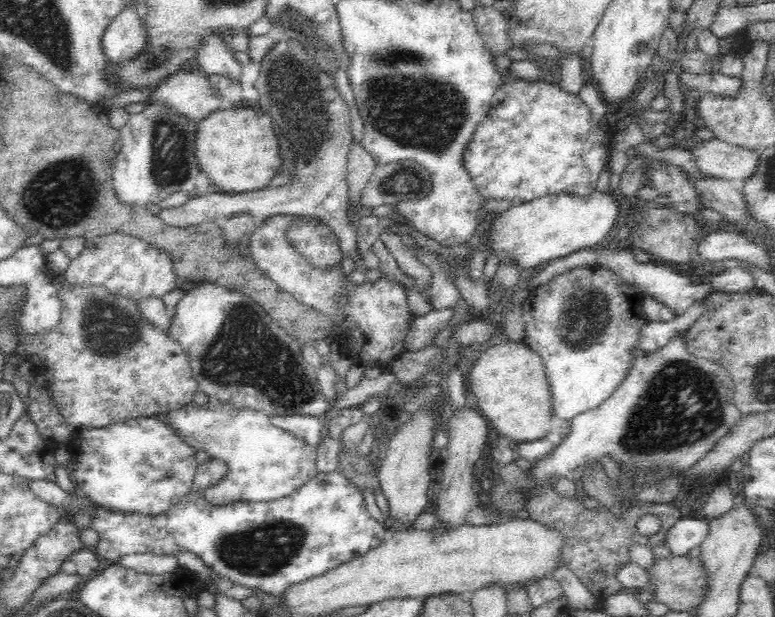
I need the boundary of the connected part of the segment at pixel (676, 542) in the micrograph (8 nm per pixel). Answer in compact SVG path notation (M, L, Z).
M685 511L683 517L670 528L668 532L668 540L666 540L666 546L672 552L673 555L686 555L689 550L700 546L706 536L710 532L710 521L706 517L700 516L691 516L688 515Z

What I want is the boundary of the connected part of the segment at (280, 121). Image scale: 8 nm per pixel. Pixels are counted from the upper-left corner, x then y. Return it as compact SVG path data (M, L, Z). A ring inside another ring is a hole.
M282 37L262 59L255 82L259 92L257 110L269 112L272 122L278 124L274 128L282 128L290 141L294 178L283 186L267 186L250 192L224 193L212 189L206 194L189 196L174 208L158 208L157 218L181 229L186 228L186 224L202 224L204 220L223 222L238 212L250 212L259 221L275 215L308 216L310 213L337 230L342 251L354 261L355 270L362 272L368 283L376 283L382 279L382 271L364 266L357 244L357 227L352 227L348 217L346 163L347 148L352 140L350 109L336 90L334 78L317 70L309 56L299 42Z

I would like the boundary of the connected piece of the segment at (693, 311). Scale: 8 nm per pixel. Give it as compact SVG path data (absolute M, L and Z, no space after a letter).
M704 299L692 304L683 314L675 315L668 321L648 321L648 324L644 324L644 328L640 330L639 348L646 354L660 351L667 346L673 336L688 329L703 312Z

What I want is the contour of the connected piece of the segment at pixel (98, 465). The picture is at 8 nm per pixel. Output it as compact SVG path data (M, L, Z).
M150 415L150 416L137 416L130 417L123 421L114 421L112 424L107 424L102 428L77 428L77 433L74 438L67 444L70 453L75 453L74 462L70 464L70 476L71 479L79 487L80 495L88 501L89 504L95 505L97 507L102 507L108 510L118 510L122 512L128 511L140 511L142 513L152 513L152 515L157 515L158 513L164 512L167 508L170 508L173 504L176 504L182 497L186 496L192 488L192 483L194 476L197 471L196 464L196 452L194 445L190 441L186 441L168 421L160 419L160 415Z

